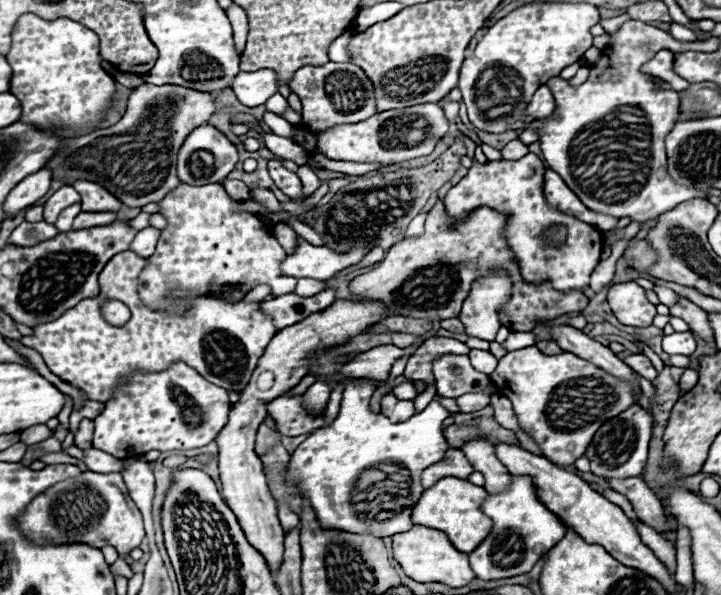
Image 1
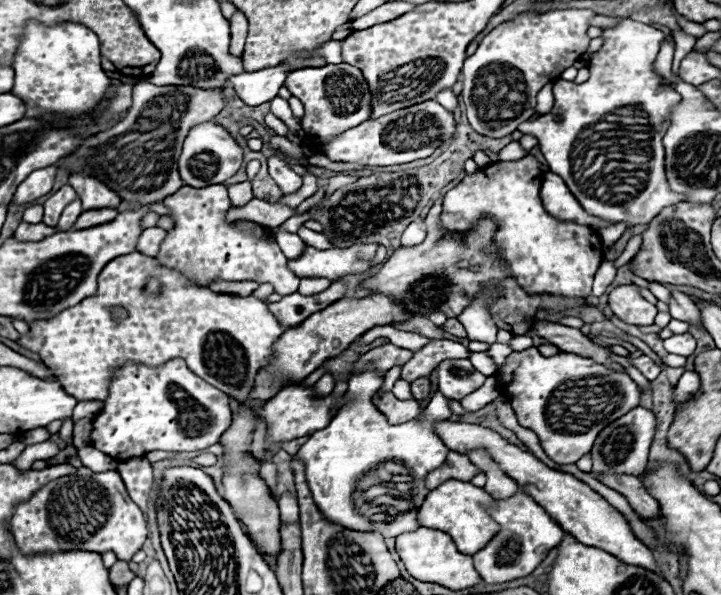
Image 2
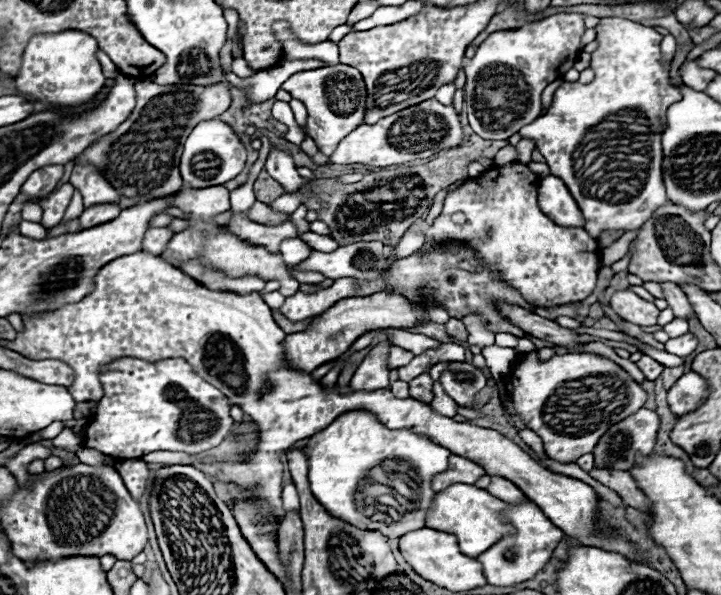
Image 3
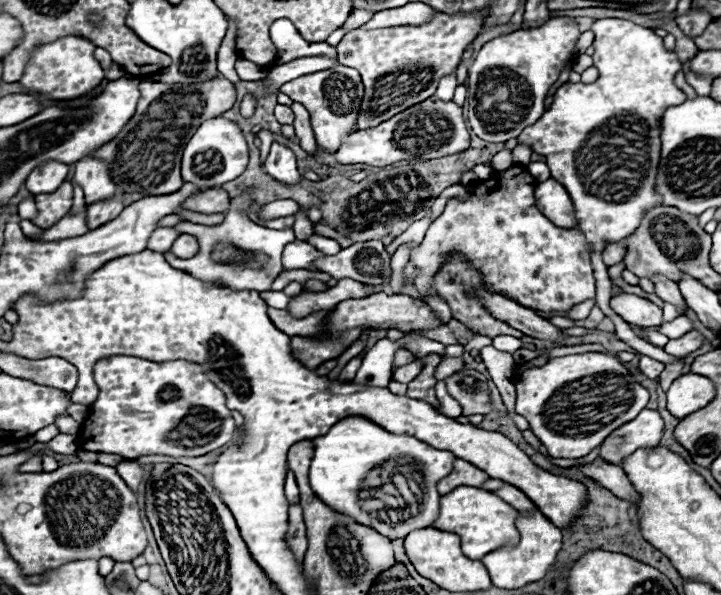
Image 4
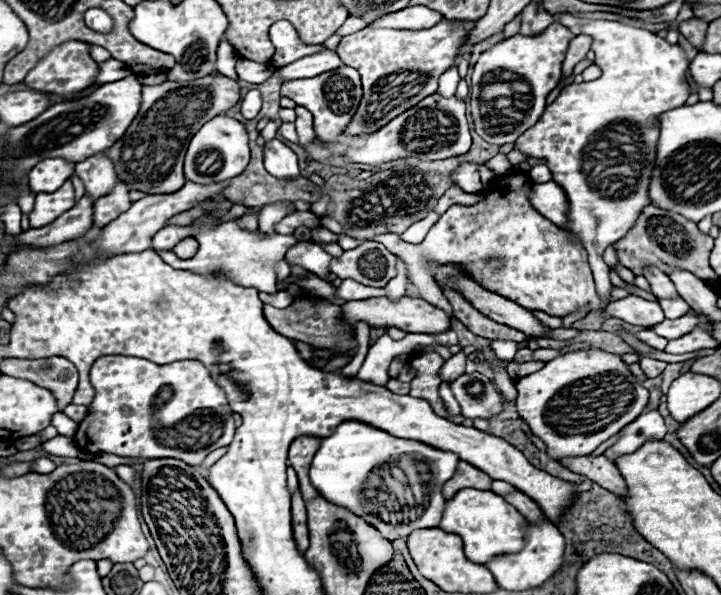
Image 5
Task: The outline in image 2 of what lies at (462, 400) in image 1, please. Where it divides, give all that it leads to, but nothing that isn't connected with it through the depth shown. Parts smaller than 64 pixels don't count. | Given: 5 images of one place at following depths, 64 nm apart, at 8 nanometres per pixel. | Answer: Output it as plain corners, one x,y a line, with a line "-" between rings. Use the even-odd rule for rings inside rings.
490,376
490,378
486,378
486,382
484,382
482,388
478,388
476,392
468,394
466,398
462,398
460,404
462,404
462,408
464,408
466,412
476,412
476,410
484,408
486,404
490,404
498,394
500,394
500,392
498,392
496,378

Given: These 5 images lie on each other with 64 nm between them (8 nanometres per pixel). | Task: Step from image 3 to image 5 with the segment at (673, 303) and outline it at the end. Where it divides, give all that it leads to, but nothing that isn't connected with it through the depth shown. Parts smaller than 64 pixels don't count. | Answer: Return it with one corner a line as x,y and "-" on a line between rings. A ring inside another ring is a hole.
646,268
644,270
644,276
648,278
650,286
652,286
652,292
658,296
658,298
676,298
678,292
672,284
672,280
668,280
668,276
664,272
660,272
658,268

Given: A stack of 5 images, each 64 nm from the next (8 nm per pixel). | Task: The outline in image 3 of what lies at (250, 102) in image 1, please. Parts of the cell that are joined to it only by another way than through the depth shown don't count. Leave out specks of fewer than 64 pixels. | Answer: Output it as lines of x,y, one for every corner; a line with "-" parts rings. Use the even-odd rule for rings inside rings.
224,10
224,18
228,20
228,44
225,44
222,48
222,69
226,80
232,86
240,88
244,92
246,100
252,102
252,104
260,104
260,102
266,102
266,100
274,98
276,92
280,90
280,86
284,84
284,80
288,80
292,74
302,72
302,70
314,70
314,68
328,66
322,60
288,60
288,62
282,62
274,68
258,70
256,74
248,76
248,78
240,78
229,70
233,60
232,36
234,36
234,28
236,28
236,22
238,22
238,12
236,10

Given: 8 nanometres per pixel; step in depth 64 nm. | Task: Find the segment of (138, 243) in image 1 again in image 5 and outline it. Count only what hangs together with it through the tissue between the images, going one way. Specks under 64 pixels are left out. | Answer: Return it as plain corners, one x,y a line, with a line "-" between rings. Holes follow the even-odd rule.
164,226
162,230
158,230
154,234
152,248
158,250
158,252
160,250
172,250
178,244
178,240
184,240
188,236
192,236
188,226

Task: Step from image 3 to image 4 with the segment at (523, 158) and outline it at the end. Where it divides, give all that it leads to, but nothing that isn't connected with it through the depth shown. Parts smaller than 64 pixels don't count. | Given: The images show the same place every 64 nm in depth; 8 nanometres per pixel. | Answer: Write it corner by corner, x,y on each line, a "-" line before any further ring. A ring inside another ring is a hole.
518,144
514,150
512,150
512,156
514,156
514,164
530,164
530,154
532,154
532,150
528,150
526,146
522,146
522,144

